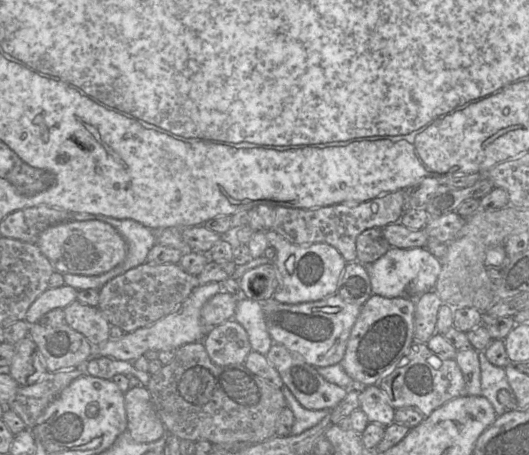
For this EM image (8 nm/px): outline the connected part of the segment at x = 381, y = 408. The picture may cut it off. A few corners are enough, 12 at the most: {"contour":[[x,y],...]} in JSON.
{"contour":[[378,385],[360,387],[359,408],[369,423],[387,427],[396,409]]}

